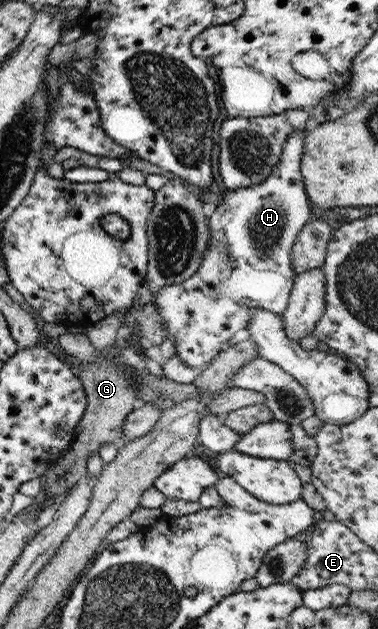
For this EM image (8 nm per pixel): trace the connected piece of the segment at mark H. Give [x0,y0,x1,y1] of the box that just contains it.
[153,131,315,369]

